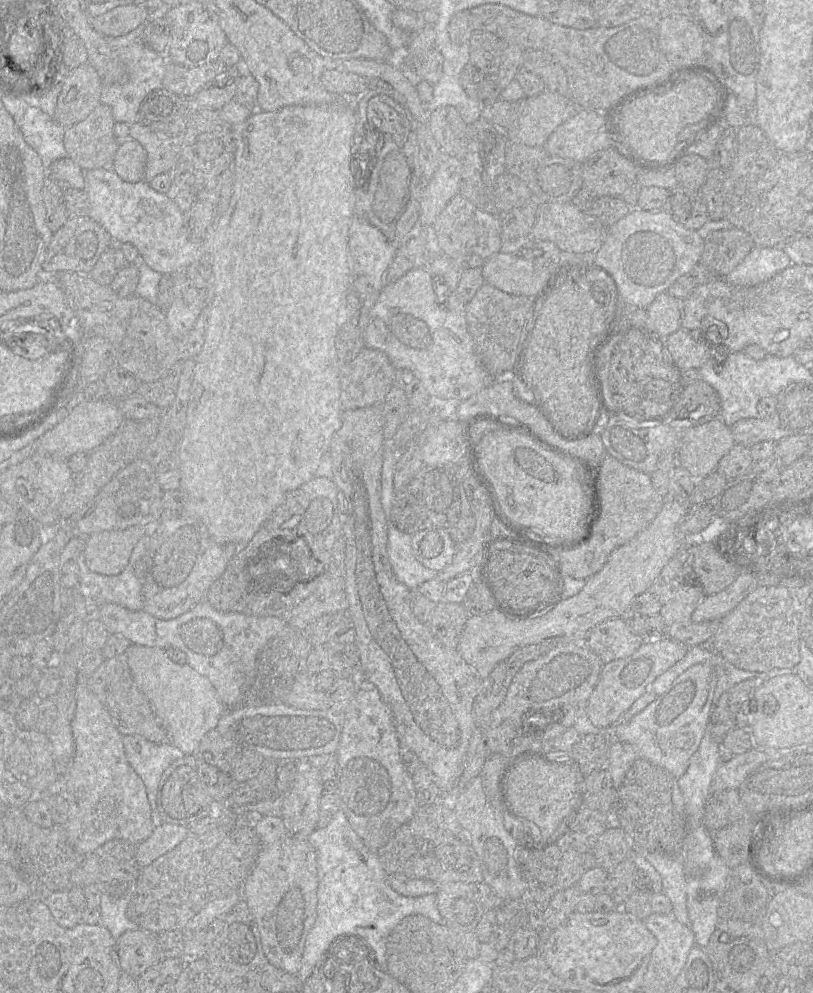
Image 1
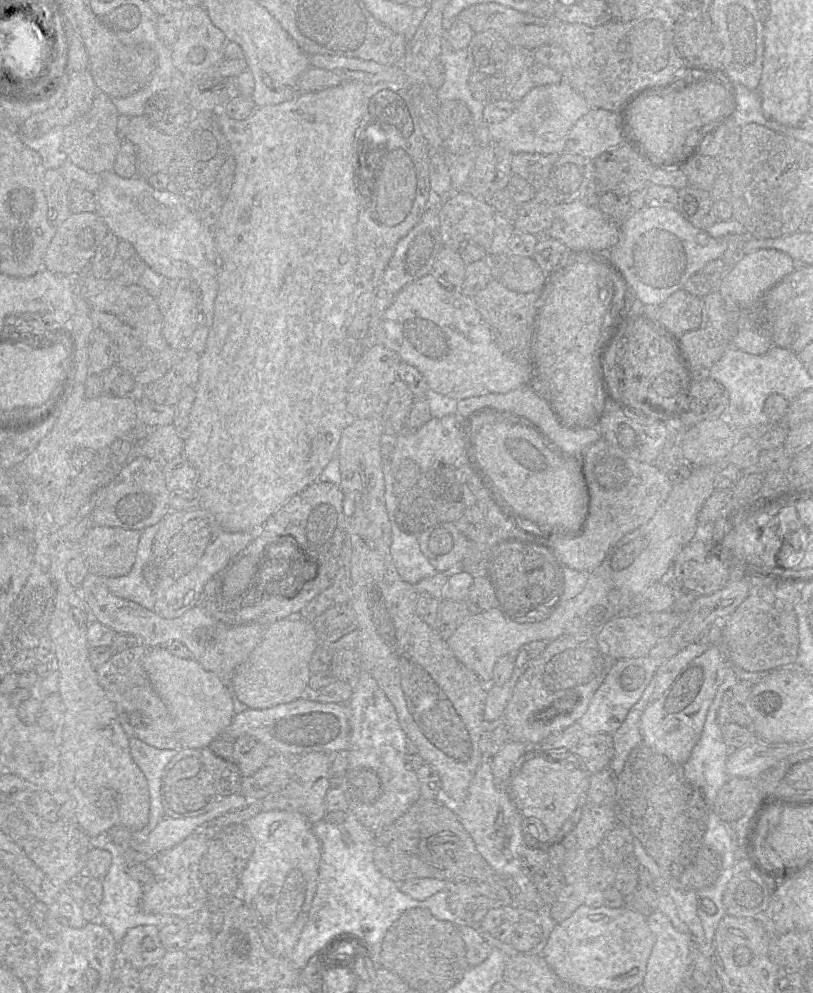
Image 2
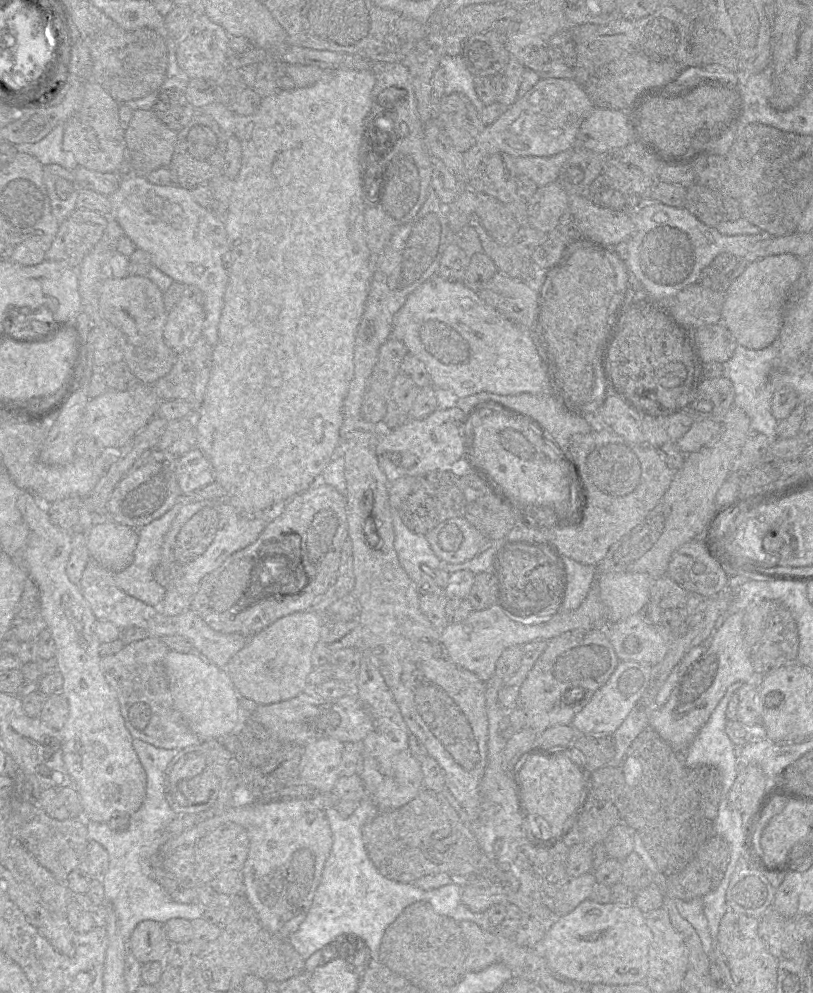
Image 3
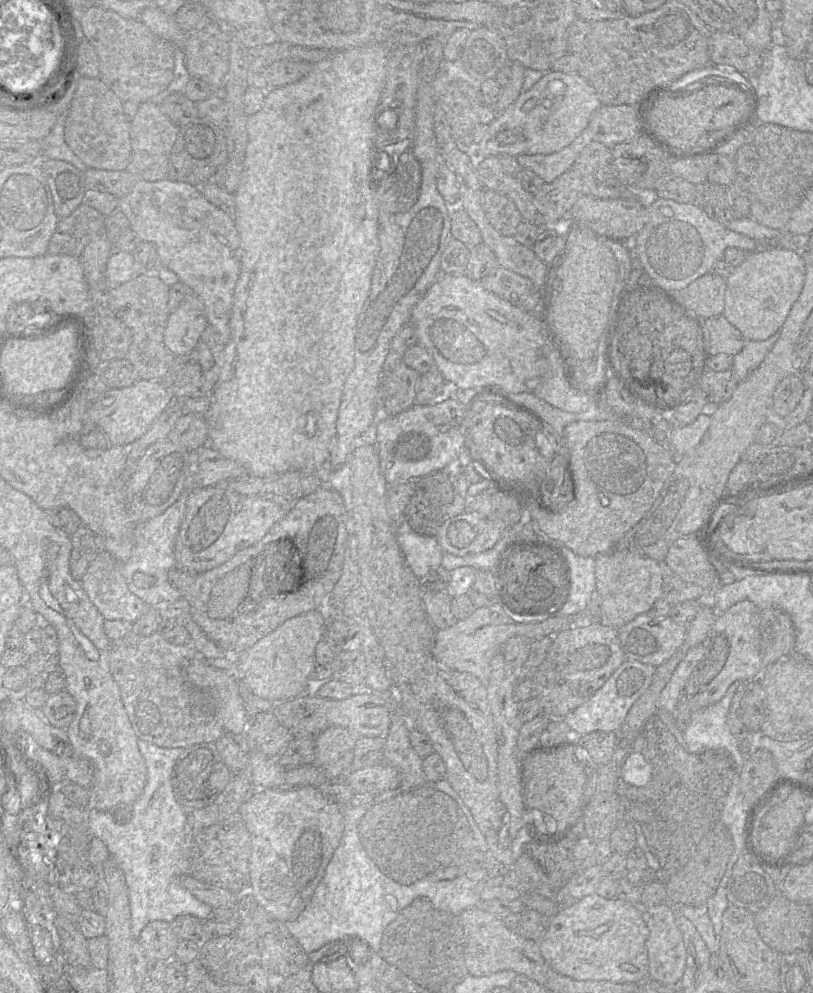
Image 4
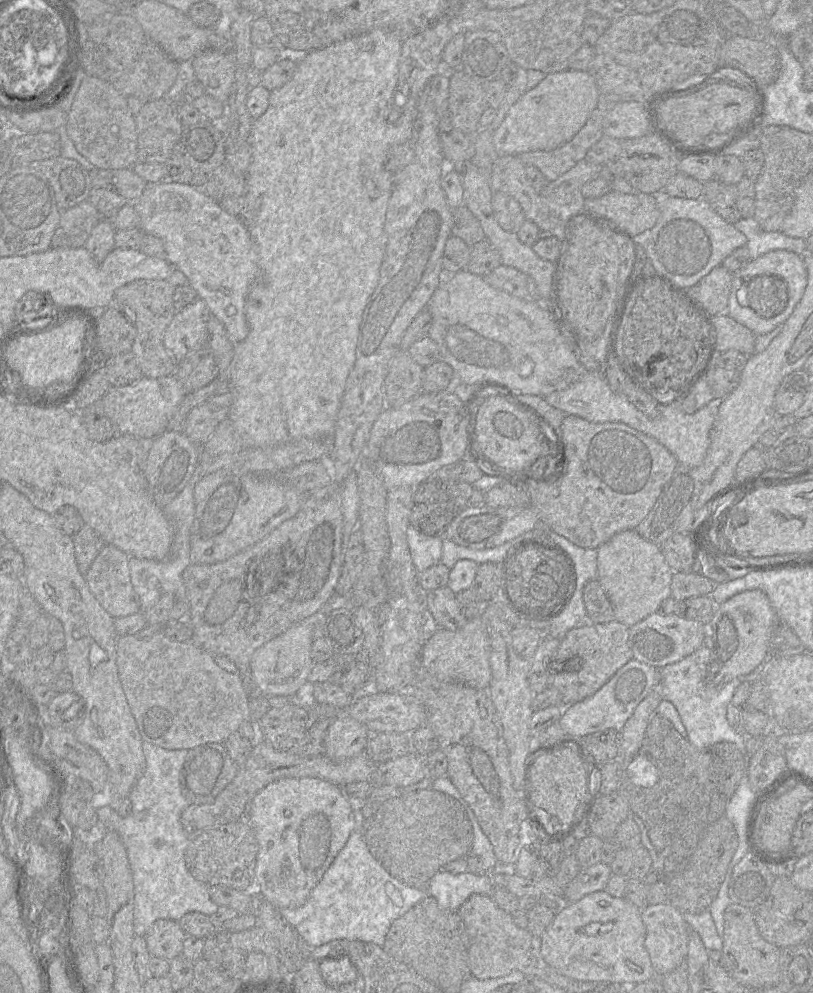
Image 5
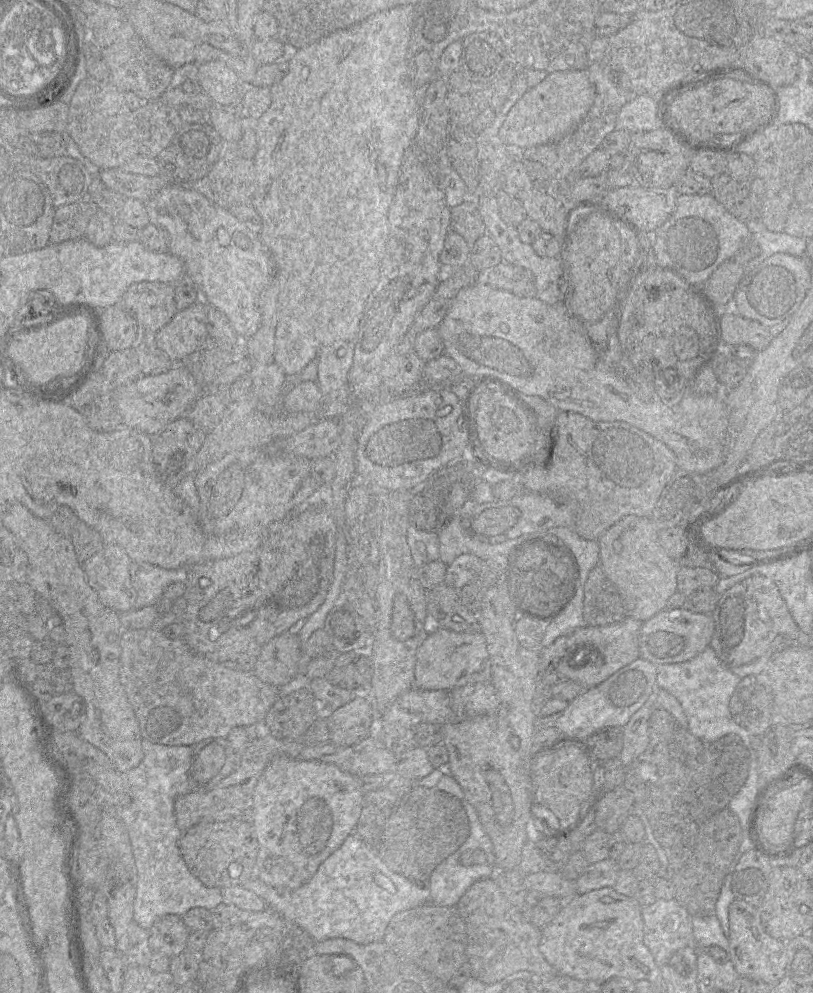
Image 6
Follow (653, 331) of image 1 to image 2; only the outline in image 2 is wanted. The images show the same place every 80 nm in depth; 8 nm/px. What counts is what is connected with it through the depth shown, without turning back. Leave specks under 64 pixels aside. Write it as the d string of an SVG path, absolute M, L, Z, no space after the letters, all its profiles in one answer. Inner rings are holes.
M684 289L671 294L660 306L657 323L672 334L672 338L700 328L703 301Z

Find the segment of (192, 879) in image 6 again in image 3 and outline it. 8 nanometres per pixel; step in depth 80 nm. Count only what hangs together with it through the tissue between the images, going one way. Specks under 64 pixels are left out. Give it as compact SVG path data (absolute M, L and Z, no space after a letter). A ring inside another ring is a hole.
M133 739L133 748L146 774L146 795L141 807L131 814L130 825L125 832L110 830L107 823L86 821L89 841L102 845L109 854L109 868L102 878L106 903L114 910L119 930L125 941L136 926L143 921L165 924L174 918L189 921L203 918L206 910L200 903L178 903L158 882L151 879L151 867L157 866L157 855L169 838L167 826L177 817L165 795L165 771L179 750L157 748L138 739Z

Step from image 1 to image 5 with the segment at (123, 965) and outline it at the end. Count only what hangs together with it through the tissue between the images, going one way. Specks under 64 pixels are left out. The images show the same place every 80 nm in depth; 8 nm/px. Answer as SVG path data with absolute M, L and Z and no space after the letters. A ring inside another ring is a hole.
M159 919L154 922L144 937L152 957L171 961L181 955L187 935L178 921Z

